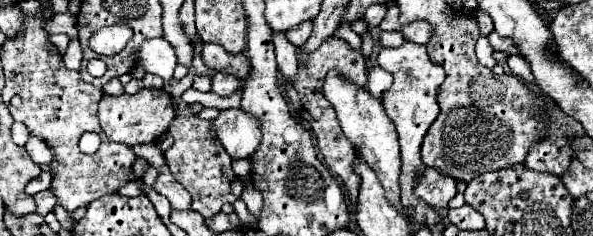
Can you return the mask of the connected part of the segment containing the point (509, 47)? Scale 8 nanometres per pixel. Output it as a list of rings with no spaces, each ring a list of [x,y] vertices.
[[[491,32],[491,34],[489,34],[489,44],[491,44],[491,48],[497,50],[497,52],[505,52],[505,54],[517,52],[515,46],[513,46],[513,42],[507,40],[507,38],[501,38],[497,32]]]

